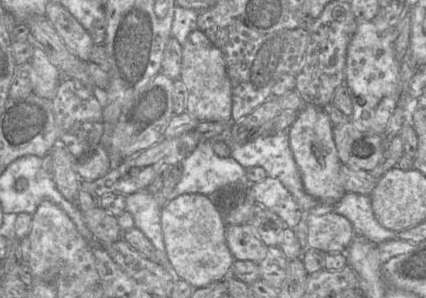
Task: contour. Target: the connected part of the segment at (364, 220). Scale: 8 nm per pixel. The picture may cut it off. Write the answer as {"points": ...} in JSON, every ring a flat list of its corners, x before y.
{"points":[[346,193,333,207,333,211,350,221,355,236,361,236,374,244,381,244,397,237,396,232,378,223,369,196]]}

